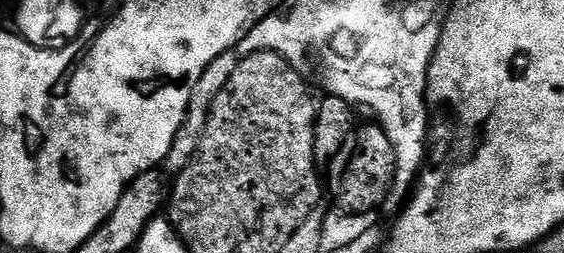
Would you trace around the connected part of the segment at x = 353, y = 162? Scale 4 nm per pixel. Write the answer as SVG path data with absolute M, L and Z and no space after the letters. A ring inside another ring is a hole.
M359 126L350 140L346 142L346 160L340 177L332 181L334 199L337 210L347 211L353 215L377 212L382 202L389 195L393 187L394 173L396 171L396 153L392 144L381 132L379 126Z

